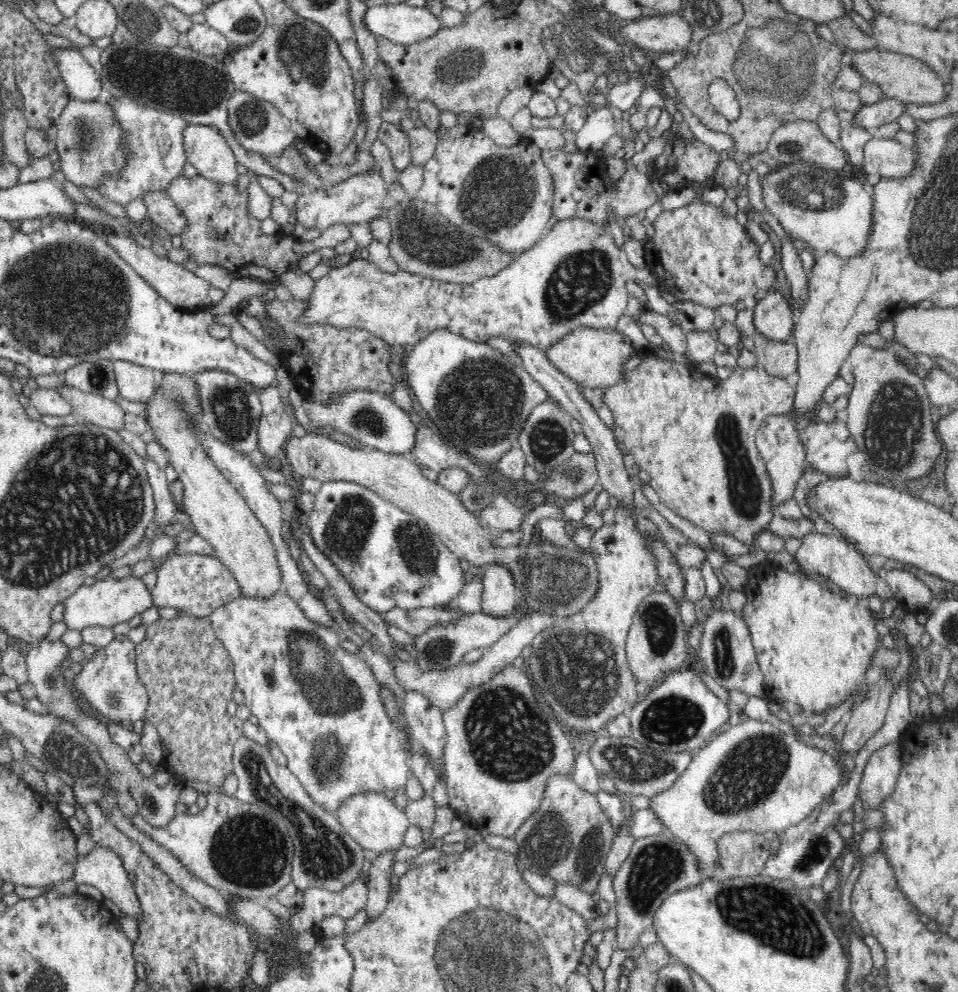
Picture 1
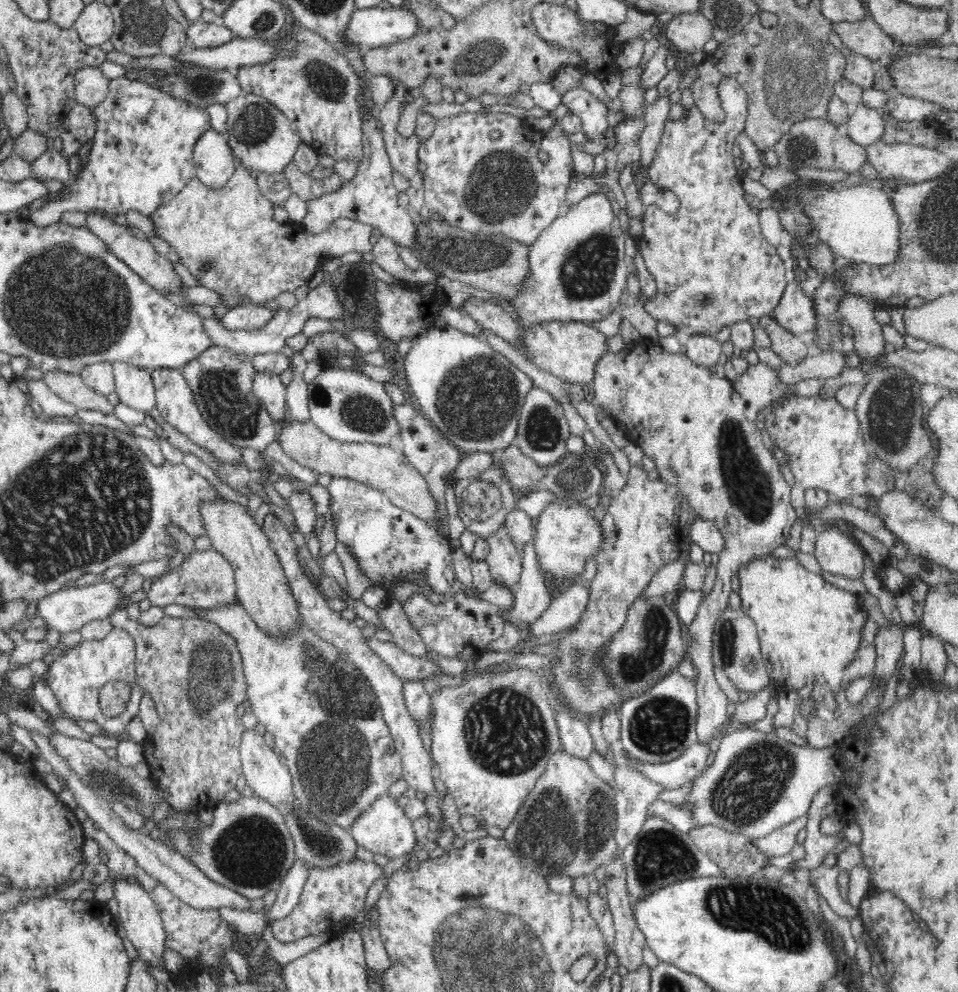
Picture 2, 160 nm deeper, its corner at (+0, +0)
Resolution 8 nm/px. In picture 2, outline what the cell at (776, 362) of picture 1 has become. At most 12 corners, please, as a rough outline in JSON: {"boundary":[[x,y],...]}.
{"boundary":[[759,319],[772,339],[770,348],[784,358],[797,364],[805,347],[792,332],[774,321]]}

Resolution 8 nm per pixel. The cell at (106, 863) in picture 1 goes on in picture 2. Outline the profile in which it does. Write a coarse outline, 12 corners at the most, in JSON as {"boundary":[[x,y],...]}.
{"boundary":[[120,878],[112,901],[139,959],[164,966],[166,932],[150,895]]}

